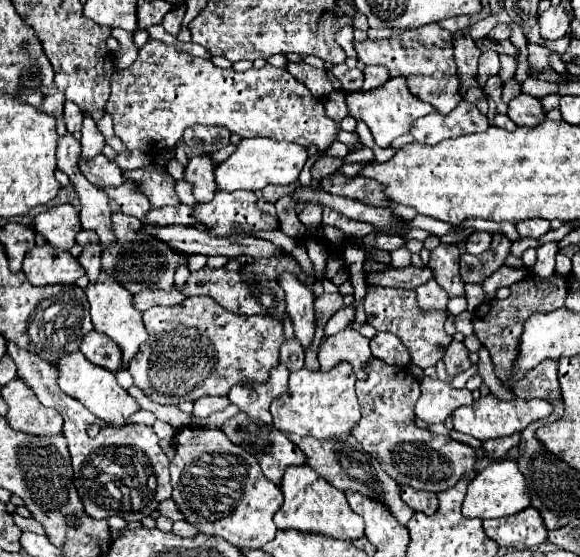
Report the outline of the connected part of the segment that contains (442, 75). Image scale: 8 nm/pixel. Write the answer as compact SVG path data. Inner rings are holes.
M441 25L403 31L381 41L355 41L355 49L357 59L361 59L365 65L383 65L389 69L391 77L407 77L411 93L431 103L439 113L447 115L463 101L463 95L459 91L461 81L457 75L457 65L453 61L453 33L449 33Z

